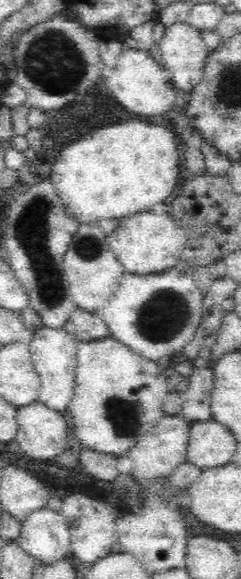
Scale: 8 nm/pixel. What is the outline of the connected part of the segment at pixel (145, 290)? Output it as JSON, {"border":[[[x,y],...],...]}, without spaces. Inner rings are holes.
{"border":[[[177,266],[156,275],[140,276],[123,273],[118,285],[118,289],[107,304],[94,313],[106,323],[110,338],[114,339],[114,342],[128,347],[132,352],[142,355],[144,359],[155,363],[162,358],[173,360],[174,356],[181,353],[182,348],[197,335],[201,324],[204,323],[205,293],[198,288],[190,273],[181,272]]]}

